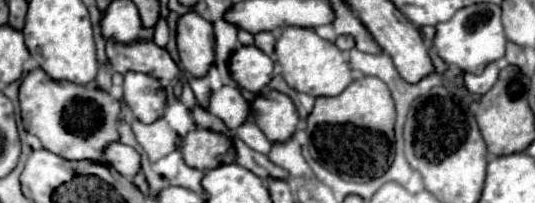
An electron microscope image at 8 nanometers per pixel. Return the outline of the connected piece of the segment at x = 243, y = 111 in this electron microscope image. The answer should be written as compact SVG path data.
M222 86L210 94L208 112L220 118L230 130L236 130L248 118L248 100L234 86Z

